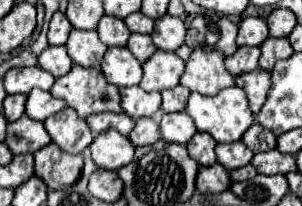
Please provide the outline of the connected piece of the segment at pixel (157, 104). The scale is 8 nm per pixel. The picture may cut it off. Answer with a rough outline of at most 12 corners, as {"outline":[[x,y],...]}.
{"outline":[[141,87],[121,89],[121,107],[129,117],[153,117],[161,93]]}

